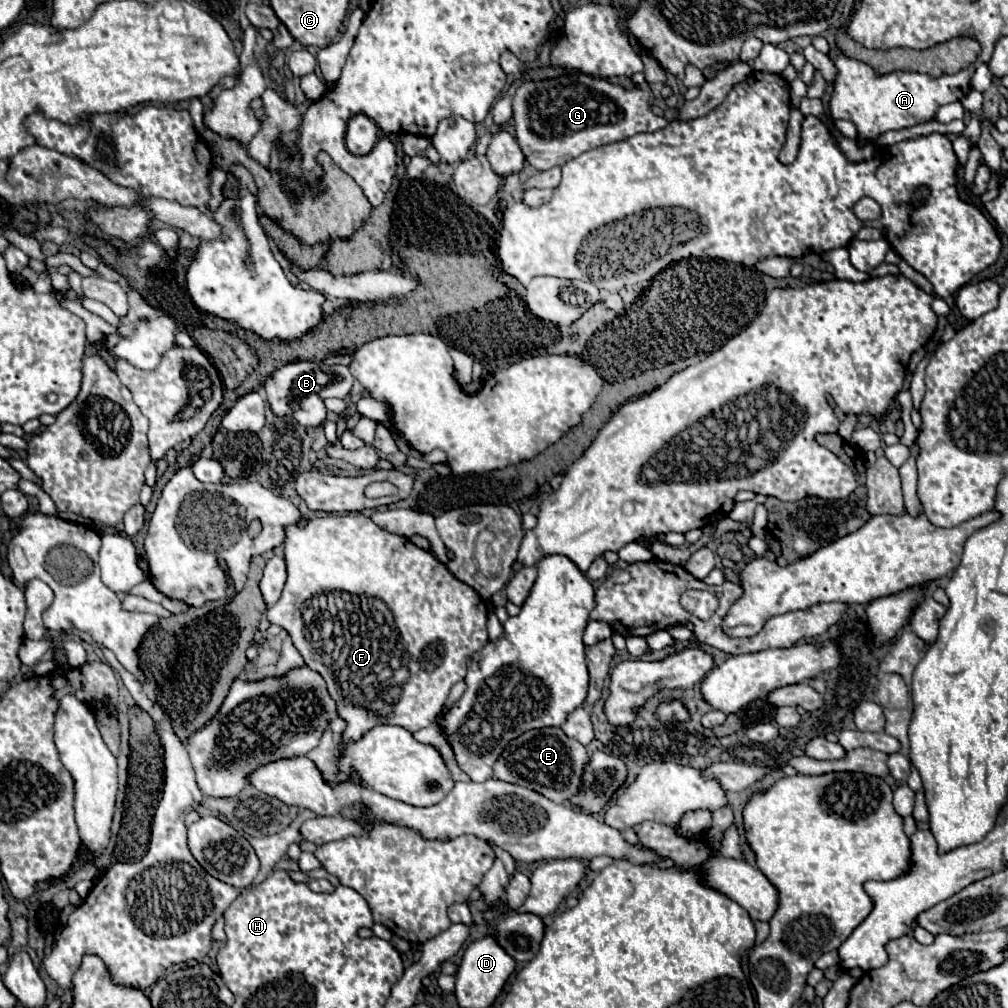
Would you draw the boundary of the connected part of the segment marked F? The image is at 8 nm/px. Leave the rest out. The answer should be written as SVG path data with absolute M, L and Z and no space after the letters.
M360 512L330 513L323 517L316 517L315 520L301 520L299 524L287 526L285 532L287 532L287 538L285 538L285 562L287 562L287 574L289 576L287 576L287 584L283 588L281 598L277 600L277 604L273 604L273 608L267 608L265 614L267 614L267 620L271 624L277 624L277 626L281 626L281 628L285 628L289 632L289 636L293 638L293 644L299 650L299 654L303 656L305 664L311 670L315 670L317 674L323 676L323 680L327 684L327 690L329 690L329 694L333 696L333 700L337 704L337 714L347 724L343 734L341 734L341 738L339 738L337 750L341 752L341 748L347 742L357 742L365 732L369 732L371 728L381 726L381 724L399 724L399 726L403 726L409 732L417 732L421 728L427 728L443 712L443 706L445 706L445 700L449 696L451 686L465 678L465 672L467 672L465 658L469 660L471 654L475 654L477 650L481 650L489 642L487 640L487 630L485 630L487 604L483 602L483 606L481 606L481 596L471 586L467 586L465 582L457 580L447 570L447 566L443 562L439 562L431 552L415 546L413 542L409 542L403 536L397 536L397 534L381 530L377 524L373 524L371 518L363 516Z

